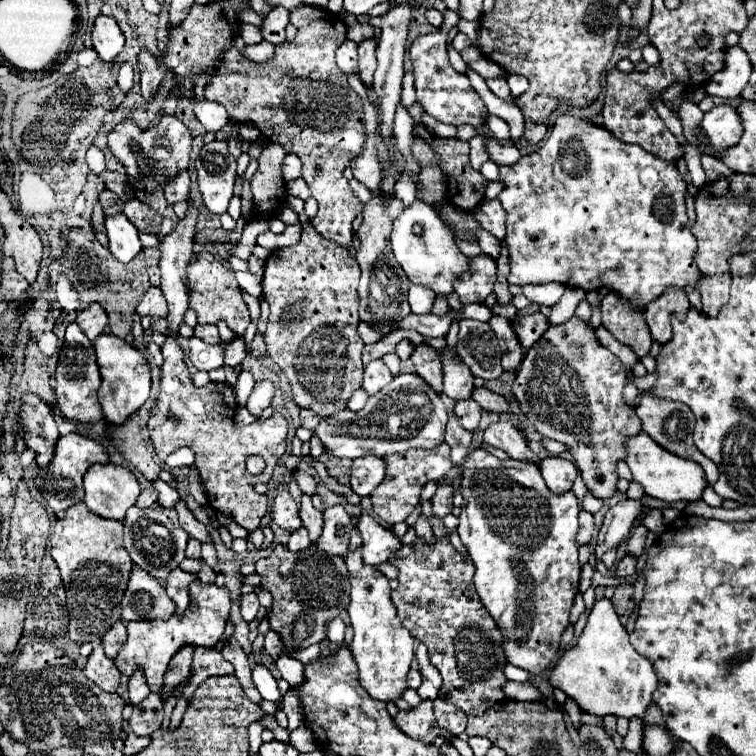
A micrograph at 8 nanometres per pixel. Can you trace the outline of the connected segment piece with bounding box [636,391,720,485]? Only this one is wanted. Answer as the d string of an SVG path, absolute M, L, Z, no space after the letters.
M642 391L640 393L640 403L636 405L636 415L642 421L642 431L648 433L656 443L660 443L666 451L696 461L698 465L702 465L708 485L714 485L719 478L720 472L718 466L710 459L706 459L706 455L702 455L702 451L698 451L698 447L694 447L692 441L692 431L694 431L694 415L690 413L690 407L686 407L680 401L668 401L668 399L656 399L650 391Z

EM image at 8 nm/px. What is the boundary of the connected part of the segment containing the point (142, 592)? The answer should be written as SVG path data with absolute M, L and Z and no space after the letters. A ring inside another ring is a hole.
M134 565L126 595L122 599L122 617L126 621L170 619L174 611L176 603L168 597L162 583Z

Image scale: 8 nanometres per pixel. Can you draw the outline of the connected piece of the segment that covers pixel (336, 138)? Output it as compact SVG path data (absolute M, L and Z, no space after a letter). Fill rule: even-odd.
M304 3L290 9L290 23L298 27L296 39L276 45L270 61L250 61L232 47L224 55L226 67L204 87L204 97L224 105L232 121L254 123L268 141L280 143L302 159L302 177L318 201L318 213L312 219L314 229L324 239L350 249L352 221L362 213L364 203L352 195L342 171L362 153L366 129L362 123L362 101L350 89L346 77L338 77L344 73L334 59L336 47L346 41L346 23L336 13Z

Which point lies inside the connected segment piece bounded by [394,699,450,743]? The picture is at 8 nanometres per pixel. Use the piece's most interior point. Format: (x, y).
(419, 721)

